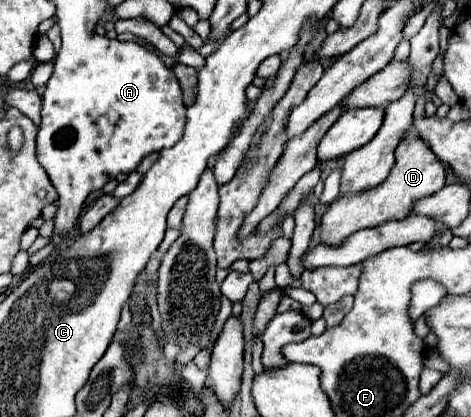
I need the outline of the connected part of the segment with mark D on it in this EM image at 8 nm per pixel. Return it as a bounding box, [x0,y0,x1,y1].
[319,139,445,247]

